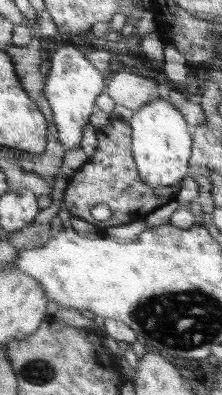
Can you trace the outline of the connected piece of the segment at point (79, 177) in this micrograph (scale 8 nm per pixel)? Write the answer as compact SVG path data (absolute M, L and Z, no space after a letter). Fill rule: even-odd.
M119 117L110 118L109 123L94 129L98 139L96 152L70 177L62 199L63 205L65 204L73 216L92 223L101 232L111 227L144 221L148 213L175 199L181 187L181 181L157 188L143 183L132 151L130 124ZM97 203L109 205L109 219L98 221L91 216L89 211Z

